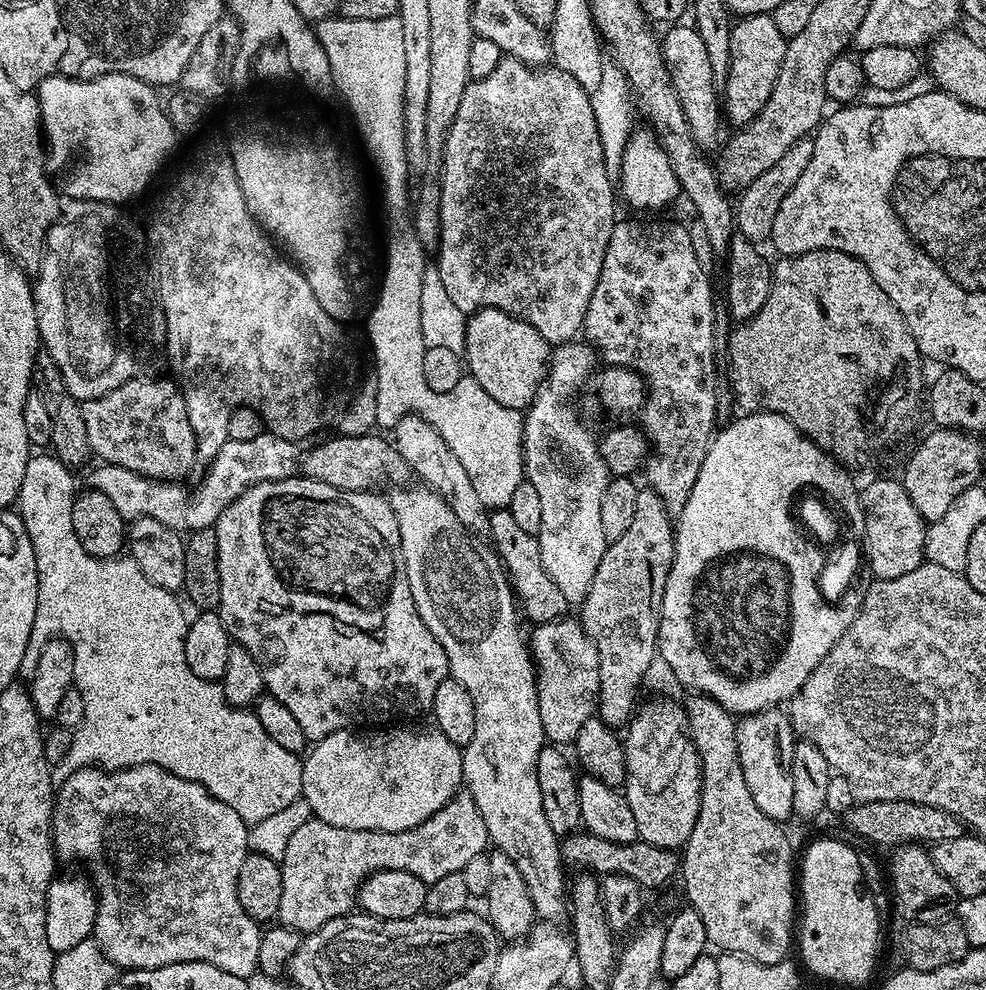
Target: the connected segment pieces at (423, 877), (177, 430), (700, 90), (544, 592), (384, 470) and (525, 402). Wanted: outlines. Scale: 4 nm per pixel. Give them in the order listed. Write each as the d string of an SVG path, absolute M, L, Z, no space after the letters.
M467 790L457 792L426 822L401 832L346 830L315 818L307 820L294 830L286 854L278 862L282 870L279 923L301 934L317 932L326 922L347 916L357 907L358 893L367 876L382 870L406 870L424 884L433 884L446 874L460 872L470 858L485 855L484 847L489 844L482 814L478 814L478 806Z
M148 379L131 380L106 394L83 401L86 438L90 438L92 456L105 464L134 470L149 480L180 482L198 464L194 426L190 426L190 414L186 414L186 398L175 379Z
M672 26L662 36L664 60L668 63L668 73L674 86L674 94L678 94L678 102L682 102L682 114L686 114L686 122L690 126L690 134L694 134L694 142L705 150L715 149L721 143L720 116L722 120L722 96L718 86L714 82L714 73L710 67L710 57L702 38L698 38L695 27L680 28L684 26Z
M496 510L489 515L487 535L492 536L491 543L510 577L512 589L523 615L525 612L532 619L533 625L565 619L569 615L570 605L566 602L562 590L558 590L554 578L546 574L546 566L542 566L539 539L526 534L526 530L521 530L514 522L514 517L506 510Z
M377 434L362 436L333 435L333 440L324 440L317 448L305 451L302 456L302 472L309 480L321 480L347 492L371 492L379 484L393 480L396 486L409 483L410 469L406 458L398 454L391 439L383 440Z
M482 308L479 312L471 313L467 321L466 342L462 349L467 371L476 379L478 386L482 386L490 398L502 402L502 406L527 409L550 375L550 345L547 338L533 324L497 308Z

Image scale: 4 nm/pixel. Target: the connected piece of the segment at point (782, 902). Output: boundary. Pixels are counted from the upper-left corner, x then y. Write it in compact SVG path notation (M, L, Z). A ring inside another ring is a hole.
M697 695L696 700L686 704L688 714L688 731L692 733L692 741L700 755L702 766L702 790L700 791L700 813L694 822L694 830L690 830L690 838L684 843L679 875L684 876L684 892L688 895L687 903L702 918L702 926L706 926L708 943L721 953L732 952L736 956L745 956L759 964L777 964L789 959L788 947L794 944L794 917L798 912L798 896L794 891L794 860L792 864L792 848L788 845L788 836L777 821L766 818L762 810L758 810L754 798L750 798L750 786L746 786L746 778L742 778L742 762L738 762L738 738L736 737L737 717L727 712L718 702L709 700L707 696Z

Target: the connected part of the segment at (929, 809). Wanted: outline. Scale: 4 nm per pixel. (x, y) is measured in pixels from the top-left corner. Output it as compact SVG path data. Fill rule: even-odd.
M883 800L882 802L858 802L844 814L844 820L860 836L889 848L901 842L919 842L928 846L937 840L958 838L965 835L965 825L958 817L949 812L938 810L934 806L915 804L905 800Z

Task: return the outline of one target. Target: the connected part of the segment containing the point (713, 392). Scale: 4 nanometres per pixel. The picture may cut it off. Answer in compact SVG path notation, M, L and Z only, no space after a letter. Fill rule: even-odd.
M617 219L614 230L610 234L610 246L606 248L606 258L602 262L602 274L598 278L598 286L594 286L594 294L590 298L590 306L586 310L583 326L587 343L599 353L605 365L632 368L641 376L648 388L648 397L644 399L642 429L648 438L650 451L642 472L648 475L647 487L662 498L665 510L673 518L679 518L686 502L690 502L690 490L694 490L694 482L698 482L698 470L702 470L702 462L708 453L708 446L718 428L716 407L720 404L720 380L716 377L716 300L712 297L712 280L704 268L707 268L705 261L699 260L694 254L694 245L691 242L687 223L679 224L676 220Z

